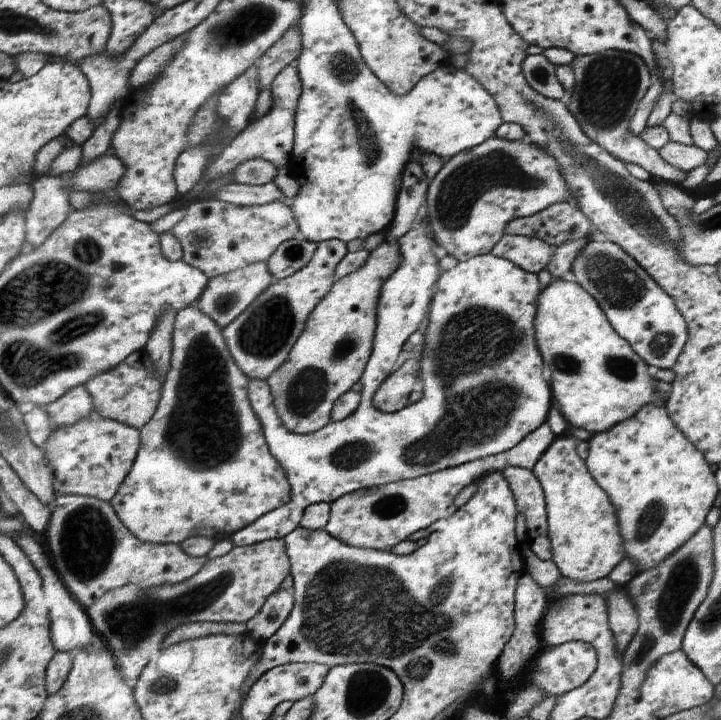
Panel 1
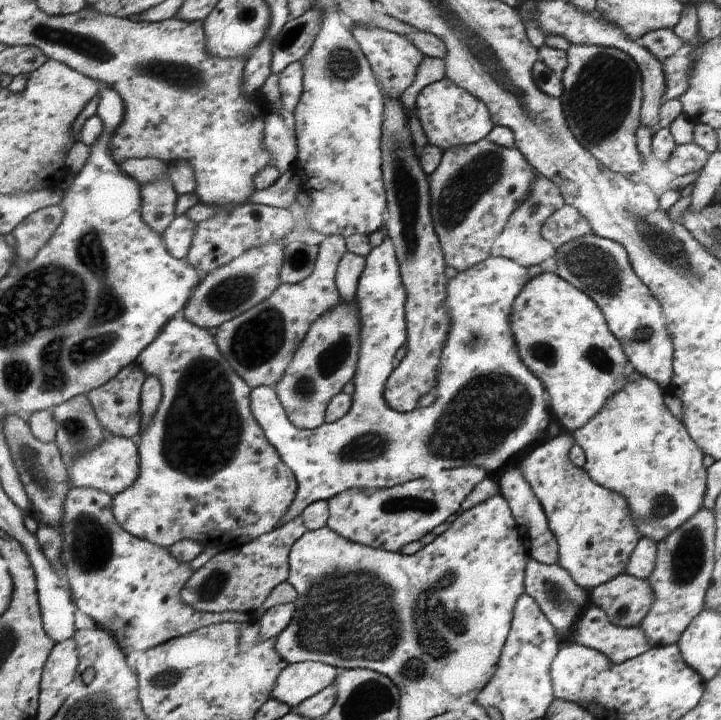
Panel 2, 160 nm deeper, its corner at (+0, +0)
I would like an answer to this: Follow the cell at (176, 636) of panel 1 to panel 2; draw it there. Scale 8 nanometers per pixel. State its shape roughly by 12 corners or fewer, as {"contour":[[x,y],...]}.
{"contour":[[100,489],[65,501],[78,610],[144,652],[249,613],[181,599],[190,563],[129,533]]}

